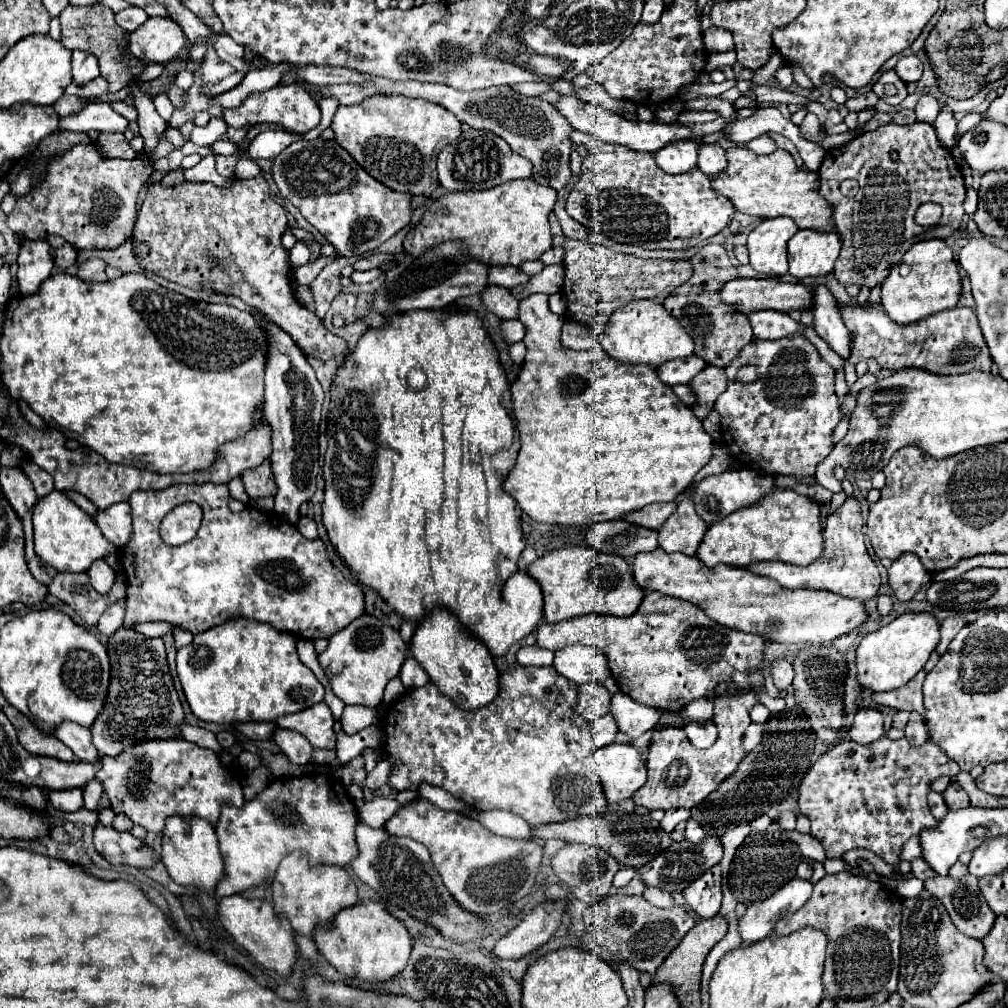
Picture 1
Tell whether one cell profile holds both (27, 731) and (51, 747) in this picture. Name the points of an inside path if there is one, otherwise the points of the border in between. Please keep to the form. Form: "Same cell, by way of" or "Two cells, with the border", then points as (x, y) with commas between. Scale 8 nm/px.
Same cell, by way of (40, 742)

